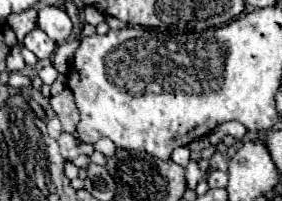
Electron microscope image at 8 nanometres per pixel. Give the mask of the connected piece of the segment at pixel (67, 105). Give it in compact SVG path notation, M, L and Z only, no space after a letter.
M63 89L59 95L51 97L51 107L59 117L59 121L63 125L63 131L75 133L75 127L79 123L79 109L75 105L71 89Z

